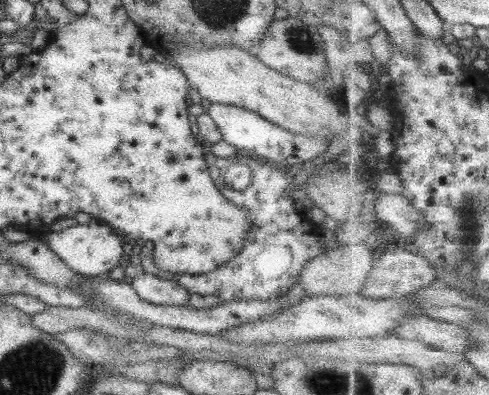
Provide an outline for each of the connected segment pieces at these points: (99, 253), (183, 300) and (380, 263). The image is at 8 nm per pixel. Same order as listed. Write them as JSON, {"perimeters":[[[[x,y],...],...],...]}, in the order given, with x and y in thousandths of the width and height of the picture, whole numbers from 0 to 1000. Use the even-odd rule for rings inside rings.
{"perimeters":[[[[188,554],[182,567],[160,567],[147,577],[135,577],[121,587],[108,587],[94,597],[94,618],[100,628],[131,661],[147,684],[176,699],[198,701],[219,694],[235,673],[252,668],[247,653],[252,613],[243,587],[229,580],[225,570]]],[[[290,691],[268,709],[282,749],[307,770],[327,775],[389,775],[389,739],[364,714]]],[[[791,620],[777,635],[765,684],[746,719],[740,747],[759,757],[800,757],[810,749],[847,747],[879,724],[894,706],[894,684],[873,653],[822,628],[820,620]]]]}

